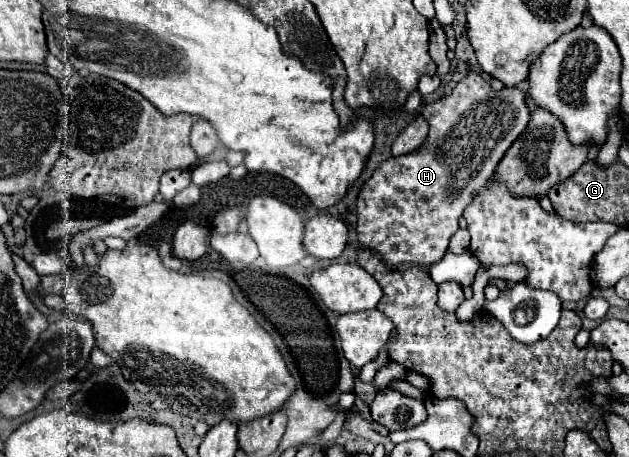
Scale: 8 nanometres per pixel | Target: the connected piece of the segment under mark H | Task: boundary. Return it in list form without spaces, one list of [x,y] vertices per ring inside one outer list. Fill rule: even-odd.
[[[469,73],[469,75],[465,75],[465,77],[457,83],[457,87],[453,89],[453,93],[451,93],[449,97],[443,97],[443,99],[439,99],[439,101],[427,105],[427,107],[423,109],[423,117],[425,117],[427,123],[429,123],[429,137],[427,137],[425,145],[423,145],[421,149],[417,149],[415,153],[409,153],[409,155],[403,155],[403,157],[391,157],[391,159],[387,159],[385,163],[381,163],[381,167],[373,173],[373,177],[371,177],[371,179],[365,183],[365,187],[361,189],[361,195],[359,195],[359,199],[357,199],[357,213],[359,213],[357,237],[359,237],[359,243],[365,245],[365,247],[371,247],[373,251],[377,251],[377,253],[385,259],[385,263],[387,263],[389,267],[393,267],[393,269],[399,269],[401,263],[413,263],[413,265],[423,265],[423,267],[429,267],[429,265],[437,263],[437,261],[447,253],[449,239],[451,239],[451,235],[457,231],[457,227],[459,227],[459,217],[463,215],[465,207],[471,203],[473,193],[475,193],[477,189],[481,189],[483,185],[487,185],[487,181],[489,181],[491,175],[495,173],[495,167],[497,167],[499,159],[507,153],[507,149],[511,147],[511,143],[513,143],[513,141],[521,135],[521,131],[527,127],[531,113],[529,113],[529,107],[527,107],[527,101],[525,101],[525,99],[527,99],[525,91],[521,91],[521,89],[517,89],[517,87],[503,87],[501,91],[493,91],[491,85],[489,85],[489,81],[485,81],[485,79],[483,79],[481,75],[477,75],[477,73]]]

